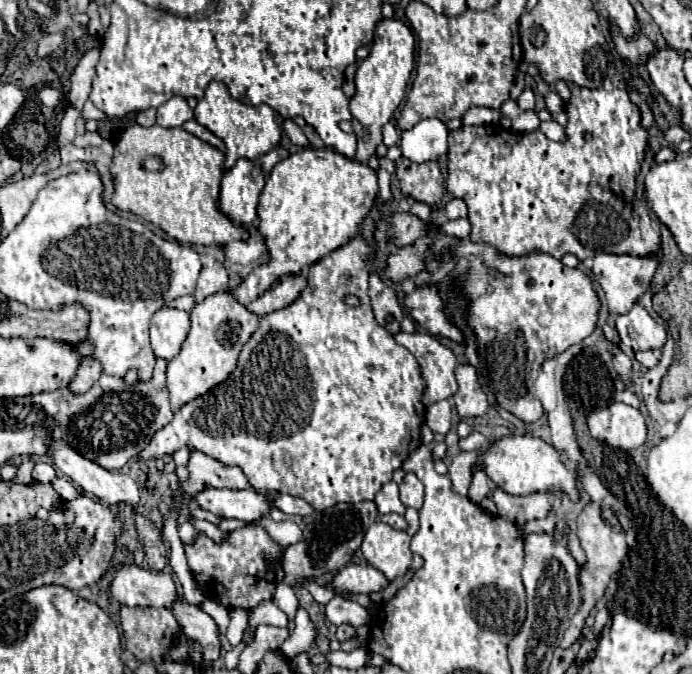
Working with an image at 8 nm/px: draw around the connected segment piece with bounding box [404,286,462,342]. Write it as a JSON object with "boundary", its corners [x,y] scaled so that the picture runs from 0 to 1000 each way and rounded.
{"boundary":[[[610,424],[610,427],[598,430],[595,436],[590,436],[584,451],[587,451],[592,469],[598,469],[598,475],[610,487],[616,487],[621,496],[627,496],[633,501],[650,501],[656,507],[668,507],[668,493],[645,475],[645,466],[639,460],[639,445],[636,445],[630,427]]]}

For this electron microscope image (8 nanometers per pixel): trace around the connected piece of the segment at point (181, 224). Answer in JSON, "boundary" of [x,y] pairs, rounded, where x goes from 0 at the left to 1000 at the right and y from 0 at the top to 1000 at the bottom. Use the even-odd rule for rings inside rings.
{"boundary":[[[191,184],[179,193],[179,199],[165,214],[165,231],[159,243],[159,261],[165,273],[165,288],[159,294],[159,303],[176,315],[191,315],[223,335],[234,338],[243,350],[263,362],[318,362],[324,365],[332,356],[355,356],[358,344],[355,338],[338,335],[318,312],[315,312],[315,285],[318,285],[318,267],[321,267],[321,240],[324,228],[306,220],[303,214],[292,211],[289,205],[277,202],[266,190],[234,190],[234,187],[217,187],[208,190],[202,184]],[[211,231],[228,231],[237,240],[237,249],[231,255],[214,255],[202,246],[202,237]]]}

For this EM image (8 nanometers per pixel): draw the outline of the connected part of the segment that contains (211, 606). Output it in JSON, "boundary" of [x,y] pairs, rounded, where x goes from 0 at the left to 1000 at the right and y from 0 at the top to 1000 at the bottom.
{"boundary":[[[296,887],[292,899],[292,905],[302,911],[312,923],[315,929],[315,944],[318,944],[319,960],[325,966],[335,963],[335,957],[328,950],[327,935],[332,923],[332,911],[327,901],[315,896],[311,890]]]}

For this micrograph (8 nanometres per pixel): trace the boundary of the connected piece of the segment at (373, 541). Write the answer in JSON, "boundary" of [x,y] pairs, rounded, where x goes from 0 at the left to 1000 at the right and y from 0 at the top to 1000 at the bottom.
{"boundary":[[[540,774],[532,783],[520,816],[529,834],[543,846],[552,846],[561,861],[584,855],[595,834],[592,795],[555,774]]]}

